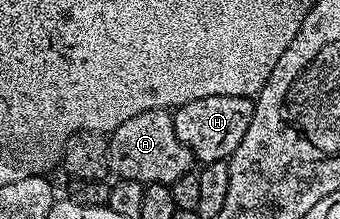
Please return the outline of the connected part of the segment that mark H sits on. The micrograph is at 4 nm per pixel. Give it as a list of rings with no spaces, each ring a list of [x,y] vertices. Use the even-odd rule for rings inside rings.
[[[198,97],[175,108],[172,117],[174,129],[201,164],[213,163],[219,159],[227,161],[232,158],[234,149],[238,149],[242,137],[246,137],[246,129],[252,120],[253,106],[253,100],[248,97]]]

